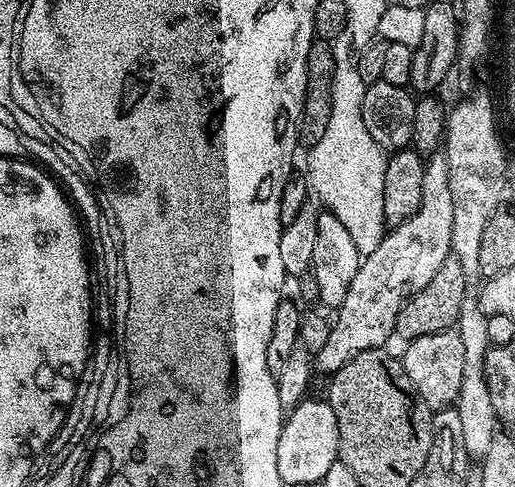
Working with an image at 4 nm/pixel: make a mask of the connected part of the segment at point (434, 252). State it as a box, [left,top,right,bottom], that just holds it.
[316,150,452,373]

